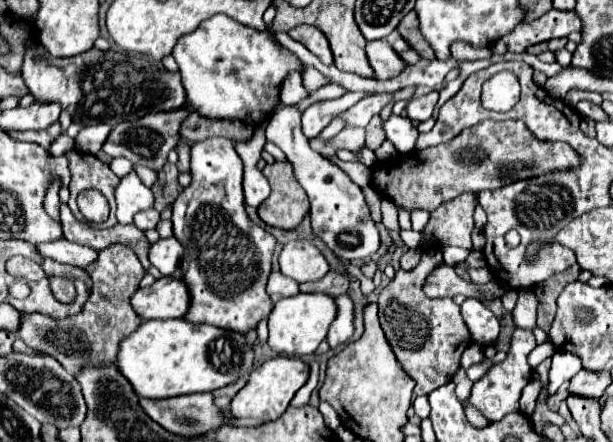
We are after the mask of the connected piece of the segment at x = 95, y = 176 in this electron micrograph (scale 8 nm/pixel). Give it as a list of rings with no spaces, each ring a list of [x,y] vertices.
[[[70,150],[70,172],[72,172],[72,180],[70,180],[70,200],[68,206],[72,210],[72,214],[80,220],[80,222],[88,222],[78,206],[76,206],[76,196],[80,194],[82,188],[98,188],[110,202],[110,218],[102,224],[94,224],[94,228],[112,228],[118,223],[116,218],[116,200],[115,188],[120,182],[120,178],[110,170],[110,166],[102,164],[96,156],[92,154],[82,154],[78,150]]]

